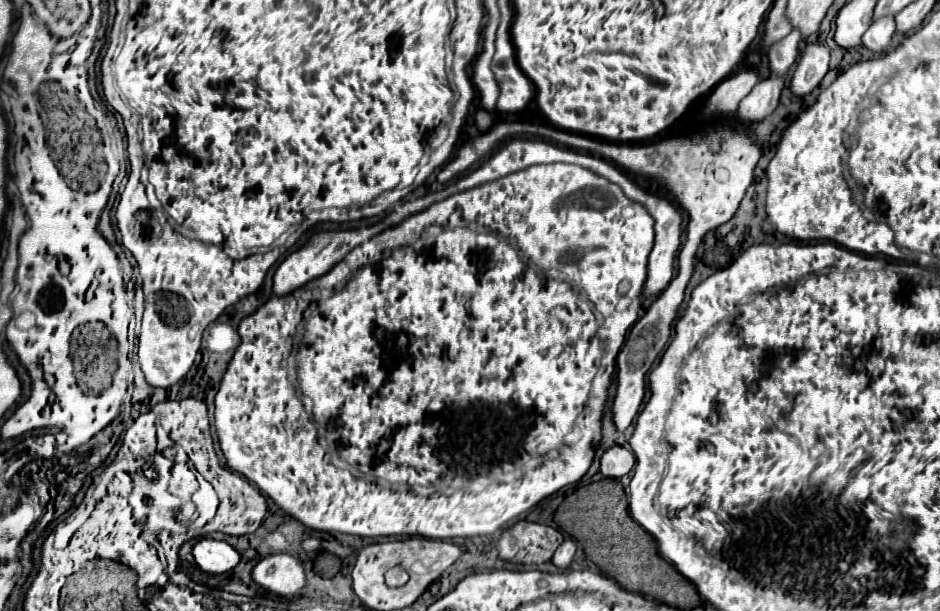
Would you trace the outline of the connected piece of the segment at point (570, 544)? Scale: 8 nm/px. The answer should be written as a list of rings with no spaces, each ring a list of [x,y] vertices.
[[[567,536],[567,538],[563,540],[563,544],[557,548],[557,552],[553,554],[553,564],[555,564],[557,568],[561,568],[561,570],[569,568],[569,566],[571,566],[571,560],[573,560],[573,556],[575,556],[575,550],[577,550],[575,540]]]

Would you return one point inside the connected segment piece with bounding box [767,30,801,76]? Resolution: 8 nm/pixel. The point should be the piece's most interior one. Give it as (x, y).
(782, 56)

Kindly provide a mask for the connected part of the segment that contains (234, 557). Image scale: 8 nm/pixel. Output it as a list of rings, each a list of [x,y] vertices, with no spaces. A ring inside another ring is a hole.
[[[213,538],[197,540],[193,546],[193,558],[197,566],[207,574],[229,572],[241,560],[239,552],[233,546],[229,546],[223,540],[213,540]]]

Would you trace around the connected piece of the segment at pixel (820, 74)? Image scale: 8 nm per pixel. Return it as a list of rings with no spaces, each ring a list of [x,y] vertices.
[[[807,44],[797,70],[791,78],[791,94],[795,98],[809,96],[825,78],[829,70],[829,48],[825,44]]]

